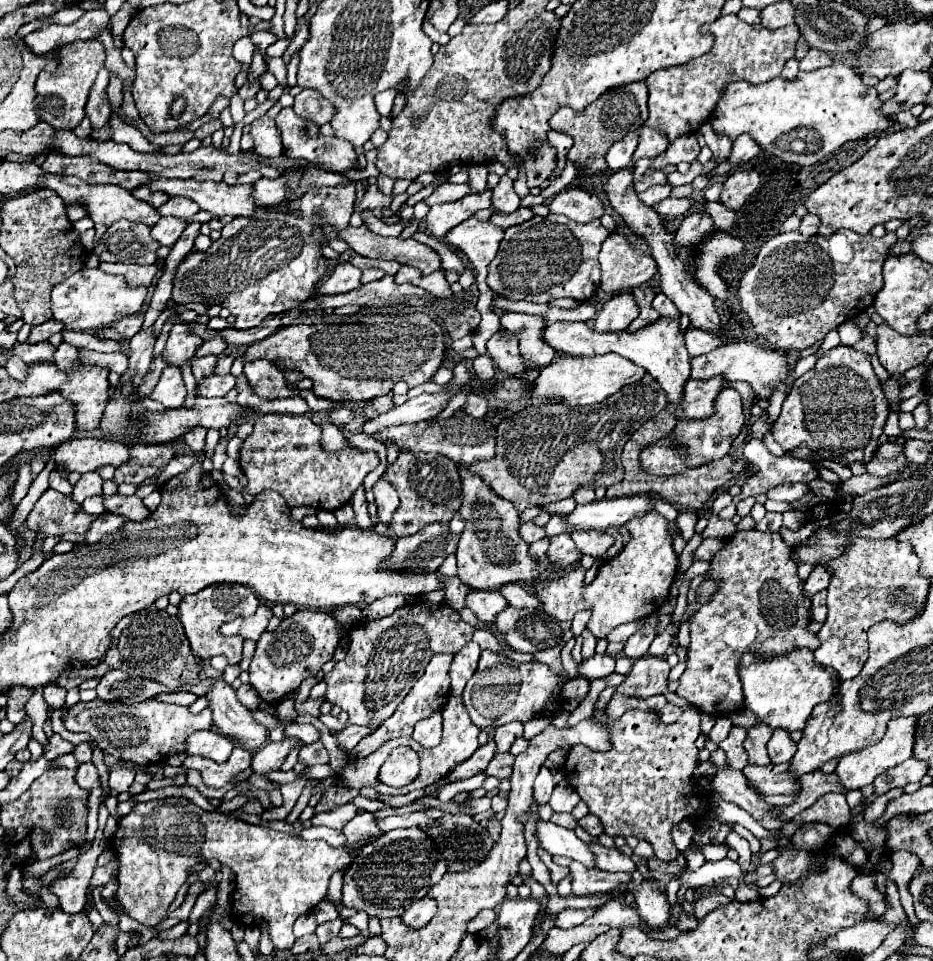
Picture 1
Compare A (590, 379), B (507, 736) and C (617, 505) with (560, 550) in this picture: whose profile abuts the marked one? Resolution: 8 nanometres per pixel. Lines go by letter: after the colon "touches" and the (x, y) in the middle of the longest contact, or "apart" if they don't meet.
A: apart
B: apart
C: touches (559, 534)

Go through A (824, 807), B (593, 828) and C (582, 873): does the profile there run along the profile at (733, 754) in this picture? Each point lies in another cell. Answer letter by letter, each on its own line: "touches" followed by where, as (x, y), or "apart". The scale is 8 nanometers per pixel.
A: apart
B: apart
C: apart

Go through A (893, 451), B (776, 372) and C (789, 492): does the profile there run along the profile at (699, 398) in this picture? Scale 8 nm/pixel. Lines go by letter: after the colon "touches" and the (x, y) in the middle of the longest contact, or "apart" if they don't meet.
A: apart
B: touches (708, 379)
C: apart

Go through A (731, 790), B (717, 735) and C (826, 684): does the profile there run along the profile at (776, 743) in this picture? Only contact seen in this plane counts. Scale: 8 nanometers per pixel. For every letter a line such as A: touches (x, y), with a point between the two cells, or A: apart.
A: apart
B: apart
C: touches (781, 728)

